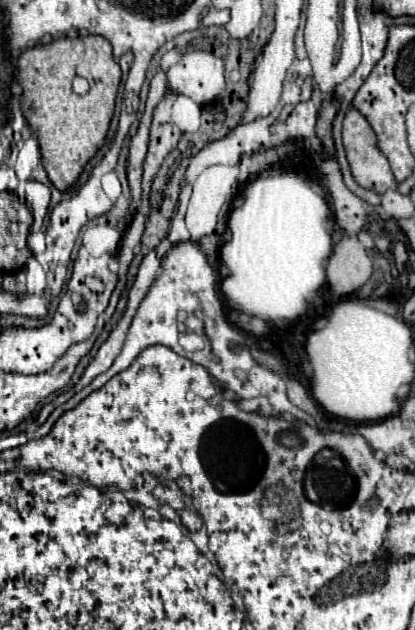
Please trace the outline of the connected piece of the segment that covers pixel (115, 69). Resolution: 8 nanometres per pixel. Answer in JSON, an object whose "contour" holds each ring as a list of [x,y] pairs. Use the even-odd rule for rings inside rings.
{"contour":[[[87,35],[57,39],[47,45],[25,49],[19,57],[19,85],[23,87],[21,111],[37,135],[43,167],[59,191],[69,191],[85,165],[105,143],[115,109],[115,95],[121,83],[119,63],[113,59],[111,43],[105,37]],[[85,77],[91,85],[87,95],[73,93],[73,79]]]}

